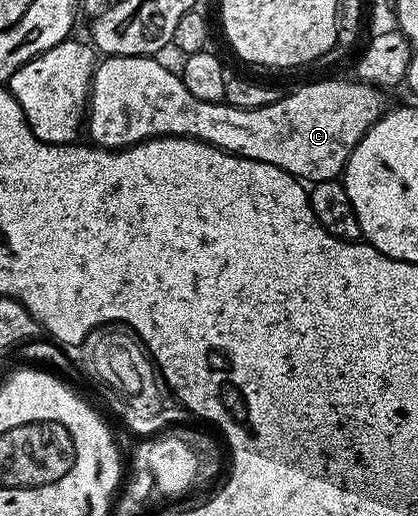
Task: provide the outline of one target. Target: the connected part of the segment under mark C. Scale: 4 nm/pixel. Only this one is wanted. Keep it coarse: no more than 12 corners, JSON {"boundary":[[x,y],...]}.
{"boundary":[[151,56],[93,69],[88,139],[190,136],[336,180],[387,111],[382,89],[317,80],[271,106],[195,98]]}

